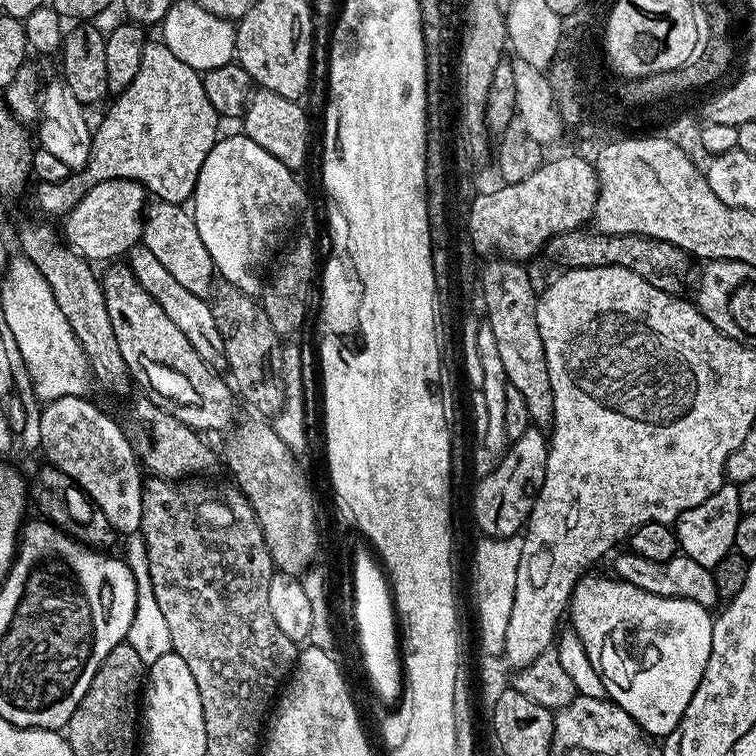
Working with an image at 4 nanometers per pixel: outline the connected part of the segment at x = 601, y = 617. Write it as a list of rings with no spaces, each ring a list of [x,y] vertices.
[[[608,574],[592,575],[581,576],[572,591],[571,631],[582,638],[582,646],[586,646],[590,662],[594,662],[594,670],[604,680],[607,699],[626,710],[626,714],[630,714],[630,718],[634,718],[636,725],[644,729],[649,737],[669,736],[678,726],[682,714],[686,714],[686,706],[690,706],[694,690],[698,690],[698,682],[702,682],[712,649],[713,613],[693,600],[662,598]]]

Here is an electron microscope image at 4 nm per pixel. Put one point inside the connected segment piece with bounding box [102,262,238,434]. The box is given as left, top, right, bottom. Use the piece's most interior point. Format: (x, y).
(158, 356)

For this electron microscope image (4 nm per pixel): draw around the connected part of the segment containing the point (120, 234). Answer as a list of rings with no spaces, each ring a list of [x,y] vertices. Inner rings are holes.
[[[137,180],[103,181],[86,193],[63,221],[62,236],[85,260],[112,262],[141,243],[146,219],[146,189]]]

